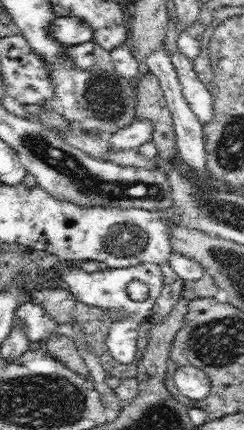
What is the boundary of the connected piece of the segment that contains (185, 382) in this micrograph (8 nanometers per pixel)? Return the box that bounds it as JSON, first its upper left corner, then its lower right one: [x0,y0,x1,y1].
[173,365,211,401]

